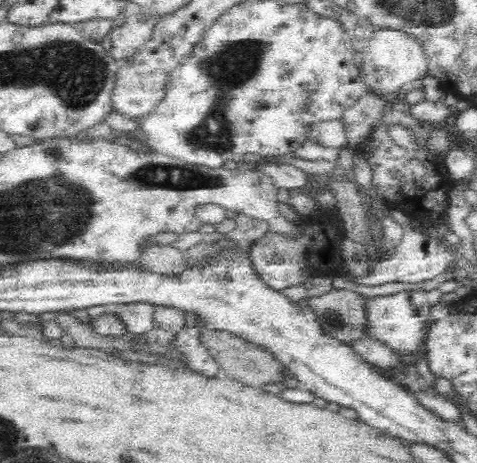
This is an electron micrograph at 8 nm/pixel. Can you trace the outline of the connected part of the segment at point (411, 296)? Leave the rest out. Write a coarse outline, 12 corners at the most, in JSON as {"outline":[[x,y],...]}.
{"outline":[[424,290],[364,296],[364,336],[394,352],[423,352]]}

